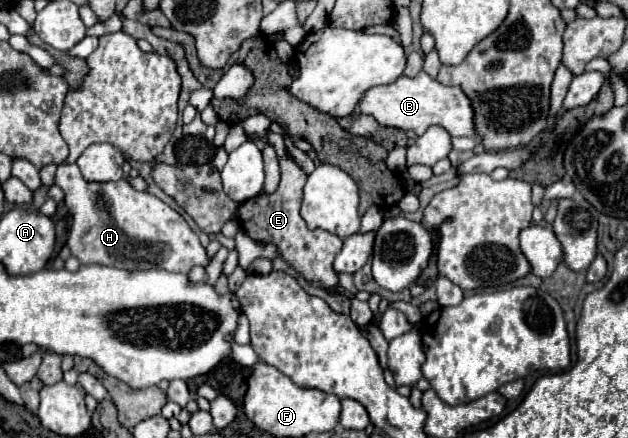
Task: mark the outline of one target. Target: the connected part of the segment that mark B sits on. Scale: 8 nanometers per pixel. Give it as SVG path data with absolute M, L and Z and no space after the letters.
M425 70L417 76L407 78L401 76L393 84L375 86L365 92L365 98L359 102L357 108L361 114L371 114L383 126L393 126L401 130L413 130L421 136L429 126L443 126L451 136L467 136L477 138L475 122L473 122L473 106L465 92L459 86L445 86L431 78Z

